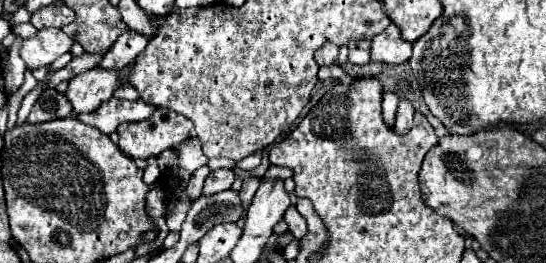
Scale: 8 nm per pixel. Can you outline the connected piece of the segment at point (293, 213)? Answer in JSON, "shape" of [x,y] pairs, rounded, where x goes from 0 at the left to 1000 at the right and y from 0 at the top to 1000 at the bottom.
{"shape":[[[533,783],[526,806],[522,806],[522,844],[529,852],[529,875],[537,882],[537,897],[544,913],[551,913],[559,890],[562,890],[562,859],[559,859],[559,829],[544,806],[540,783]]]}

